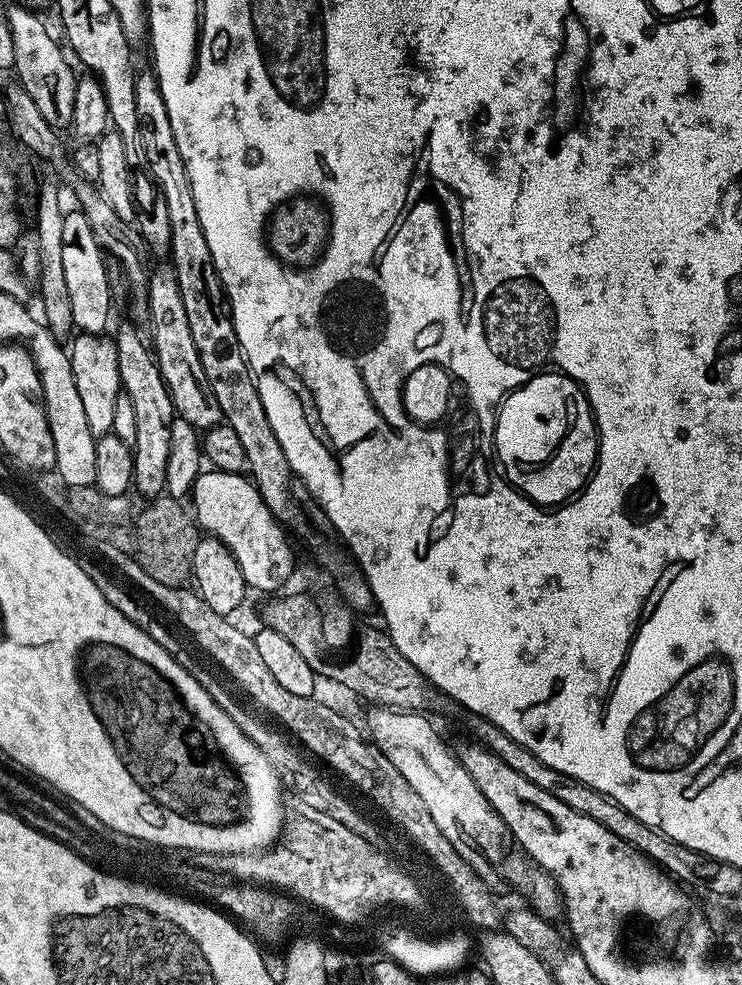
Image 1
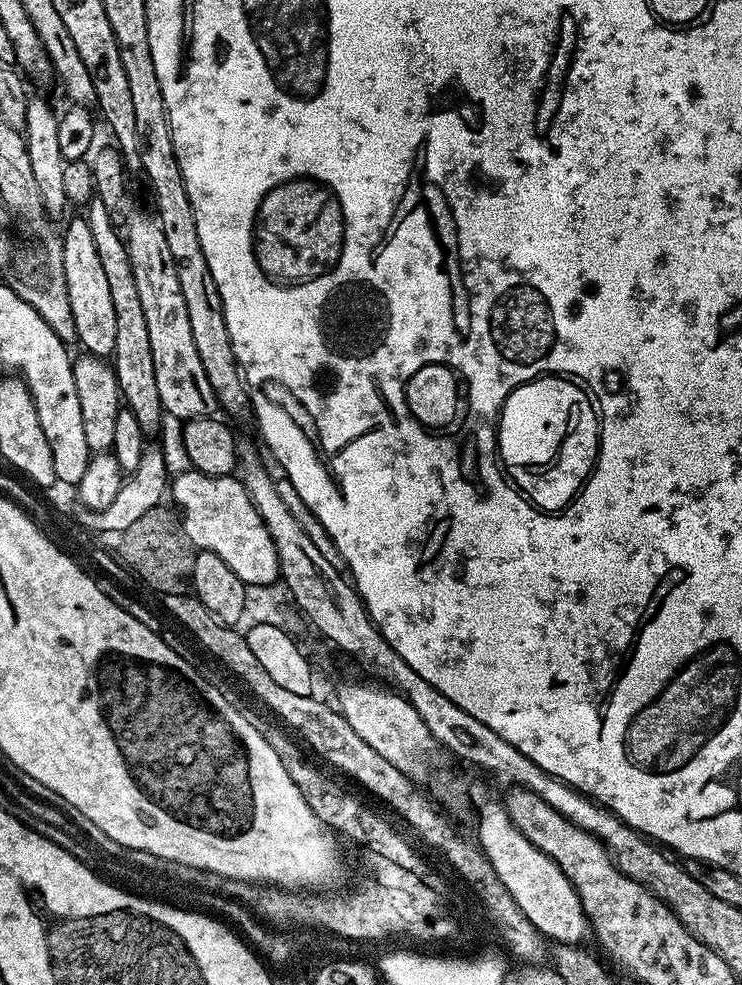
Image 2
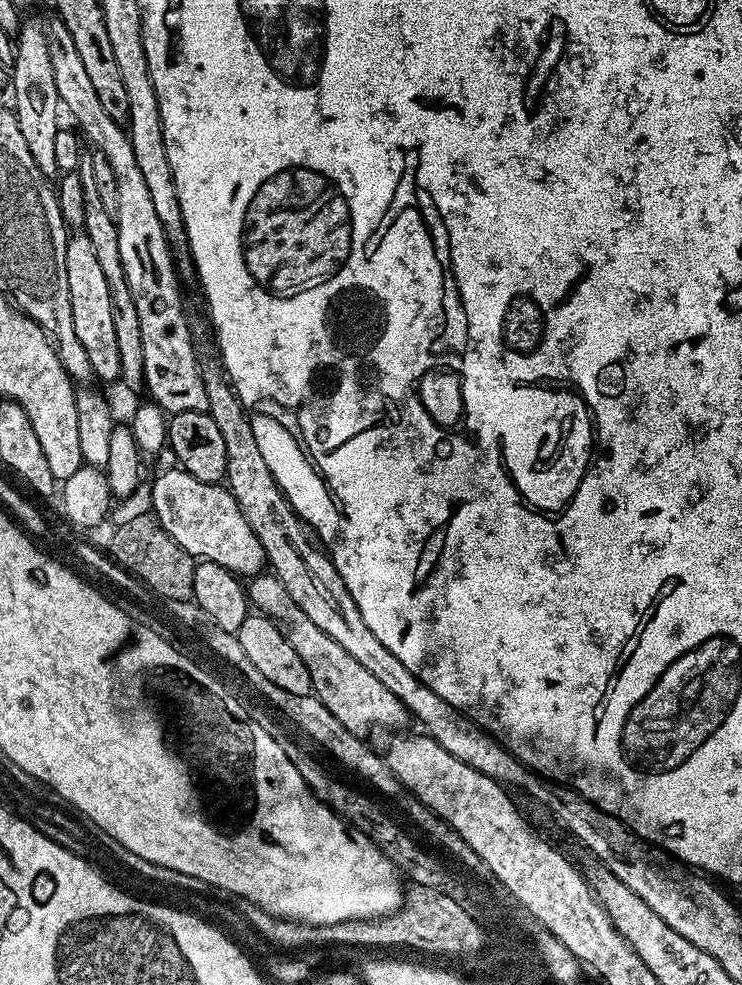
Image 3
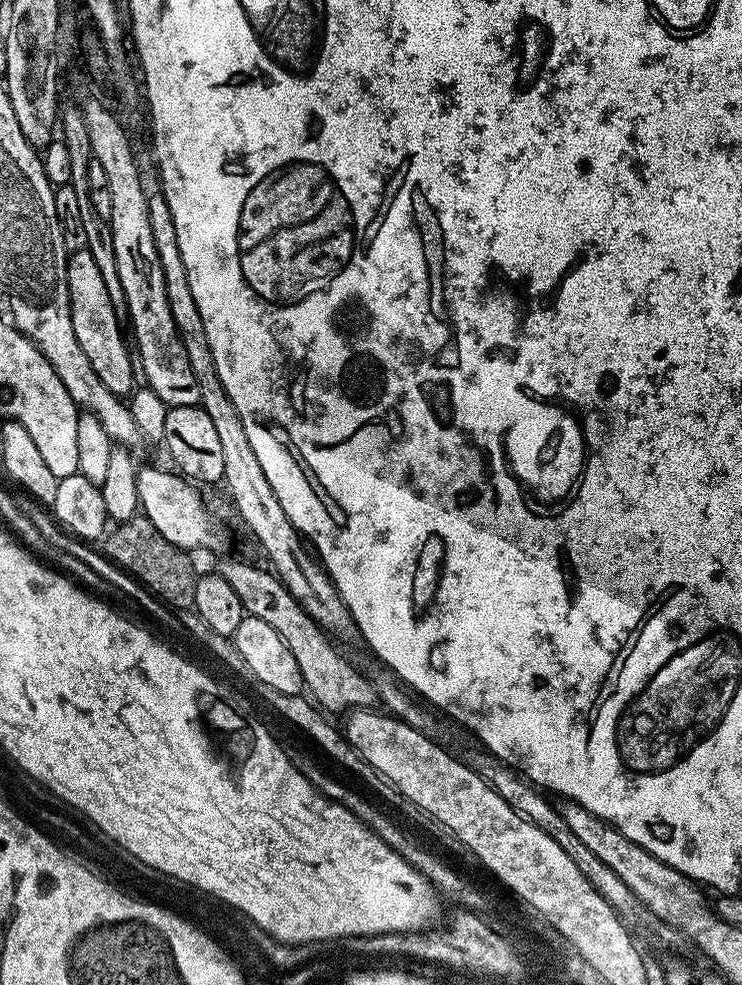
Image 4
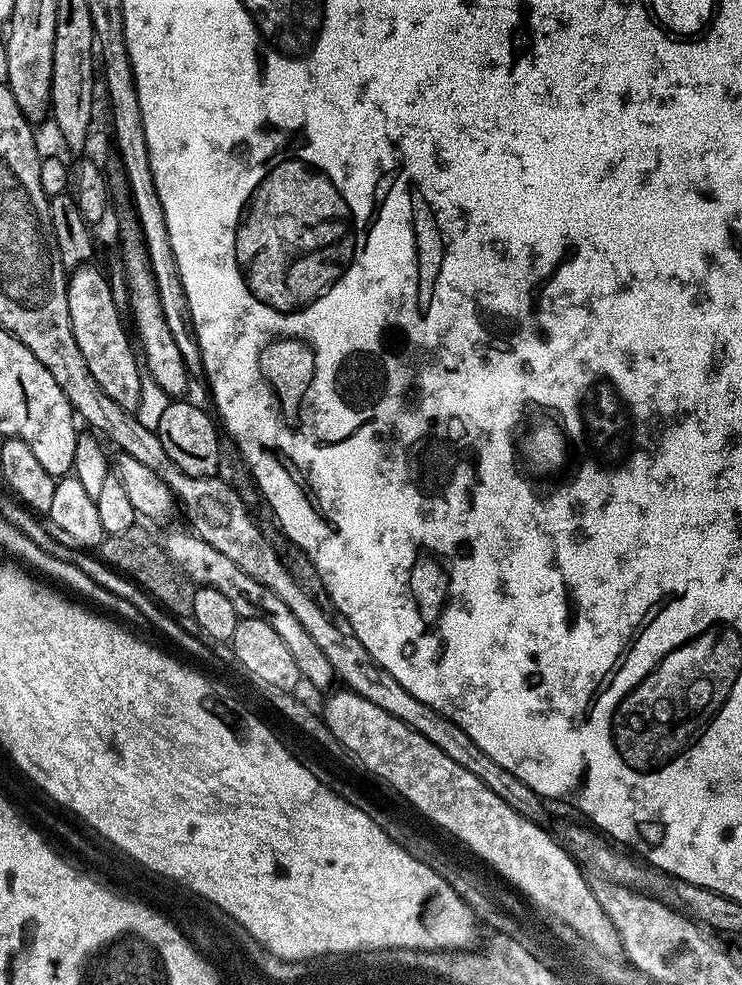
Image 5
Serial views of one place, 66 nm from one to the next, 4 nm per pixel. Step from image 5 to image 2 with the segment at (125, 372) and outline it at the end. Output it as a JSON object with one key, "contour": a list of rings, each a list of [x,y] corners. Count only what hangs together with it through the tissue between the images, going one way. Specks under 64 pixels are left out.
{"contour":[[[87,219],[72,220],[62,228],[62,270],[66,270],[66,294],[70,298],[70,314],[74,314],[76,340],[85,353],[101,358],[111,357],[114,350],[114,302],[110,298],[110,285],[106,283],[106,273],[102,271],[102,262],[98,259],[98,250],[94,246],[94,234],[90,234]]]}

